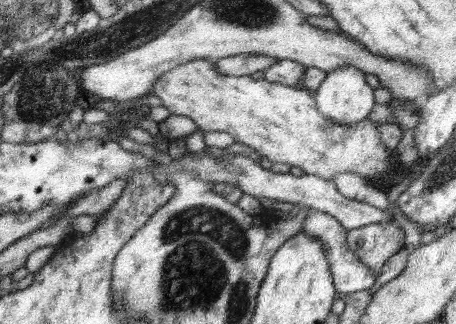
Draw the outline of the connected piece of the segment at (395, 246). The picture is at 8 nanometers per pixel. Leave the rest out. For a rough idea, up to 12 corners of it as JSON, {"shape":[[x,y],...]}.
{"shape":[[393,220],[346,230],[346,243],[377,277],[406,247]]}

